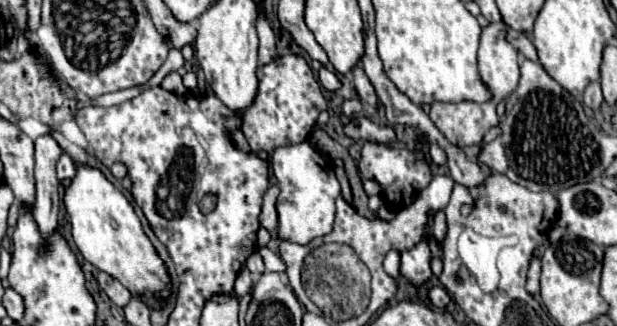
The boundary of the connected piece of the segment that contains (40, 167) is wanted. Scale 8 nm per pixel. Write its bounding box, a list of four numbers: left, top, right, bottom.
[34,135,62,239]

